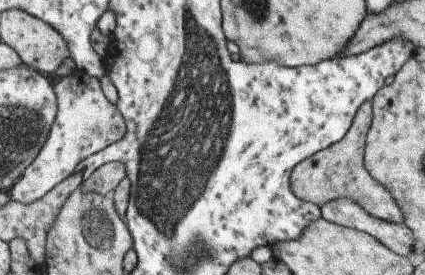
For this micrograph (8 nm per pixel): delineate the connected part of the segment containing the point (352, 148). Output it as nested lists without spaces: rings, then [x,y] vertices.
[[[364,102],[357,109],[348,133],[340,141],[294,167],[290,176],[291,190],[298,199],[318,207],[336,198],[348,198],[375,218],[397,224],[404,223],[401,207],[394,201],[390,192],[370,175],[365,166],[365,139],[372,123],[372,110],[371,102]]]

